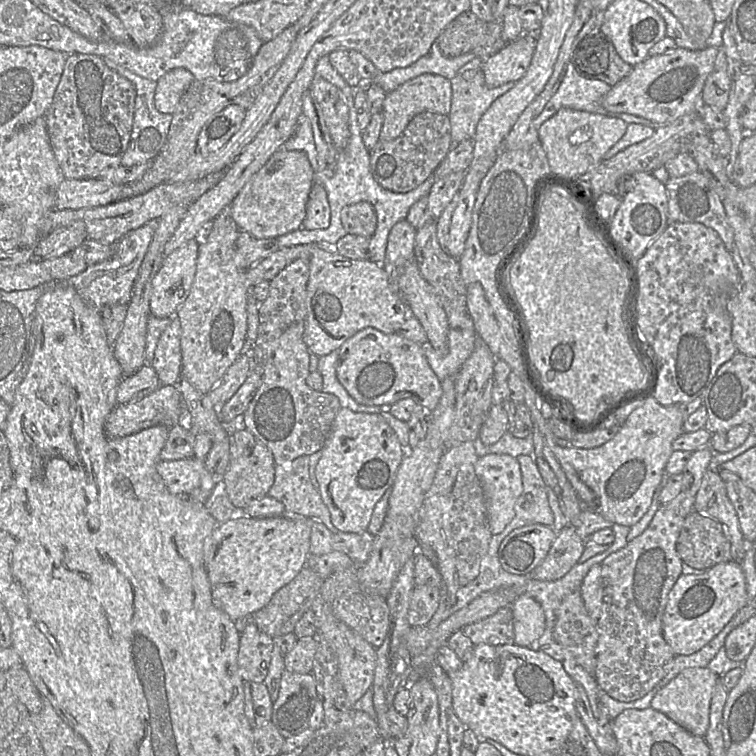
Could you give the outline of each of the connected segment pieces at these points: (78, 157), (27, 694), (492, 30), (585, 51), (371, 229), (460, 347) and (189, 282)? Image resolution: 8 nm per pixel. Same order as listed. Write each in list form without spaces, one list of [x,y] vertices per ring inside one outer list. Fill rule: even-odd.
[[[78,53],[67,57],[52,104],[45,114],[50,144],[66,180],[98,179],[104,171],[121,166],[130,141],[135,100],[132,82],[110,68],[101,57]]]
[[[22,664],[3,672],[5,689],[12,692],[25,705],[31,715],[39,713],[43,707],[42,697]]]
[[[470,10],[452,20],[434,42],[446,58],[472,52],[482,60],[498,53],[507,44],[500,25],[484,22]]]
[[[600,29],[591,31],[581,40],[570,63],[581,76],[601,80],[611,87],[633,70],[633,66],[619,56],[611,40]]]
[[[362,201],[352,208],[344,208],[341,222],[347,233],[370,238],[377,228],[376,205]]]
[[[450,328],[448,332],[448,350],[437,352],[429,342],[424,345],[428,362],[442,382],[448,377],[455,377],[466,360],[472,355],[477,340],[476,330]]]
[[[193,238],[165,257],[152,281],[151,315],[167,318],[187,299],[195,279],[199,246]]]

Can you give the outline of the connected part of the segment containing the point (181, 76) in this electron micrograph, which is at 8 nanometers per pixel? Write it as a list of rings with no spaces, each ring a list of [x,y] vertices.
[[[184,68],[173,69],[159,78],[154,97],[157,111],[173,114],[182,95],[194,81],[191,72]]]

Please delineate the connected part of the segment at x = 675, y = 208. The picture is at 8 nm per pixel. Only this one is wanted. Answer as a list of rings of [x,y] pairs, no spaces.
[[[699,171],[681,177],[670,177],[665,183],[667,192],[668,223],[696,222],[715,230],[731,252],[734,245],[734,232],[727,221],[724,204],[711,187],[710,181]]]

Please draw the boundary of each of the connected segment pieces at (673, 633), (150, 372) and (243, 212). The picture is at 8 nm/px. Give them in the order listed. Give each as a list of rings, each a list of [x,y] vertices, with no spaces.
[[[726,561],[702,574],[681,575],[669,593],[662,617],[663,637],[676,656],[693,654],[719,634],[748,600],[740,563]]]
[[[146,364],[134,374],[125,376],[120,382],[116,395],[117,404],[127,404],[133,399],[156,391],[161,386],[164,385],[161,384],[154,368],[151,364]]]
[[[280,149],[246,182],[230,205],[230,215],[240,230],[256,238],[275,239],[302,227],[313,185],[314,170],[307,154],[303,151]]]

